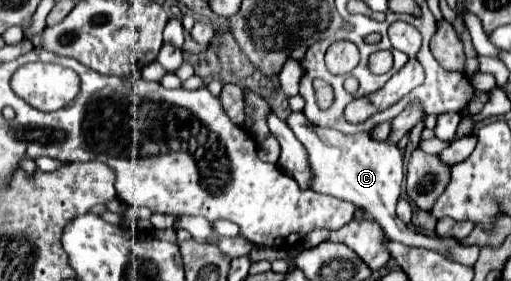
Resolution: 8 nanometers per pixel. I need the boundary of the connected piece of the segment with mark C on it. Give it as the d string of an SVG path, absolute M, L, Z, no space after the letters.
M290 113L286 119L288 127L294 131L298 141L306 147L308 157L310 157L310 167L314 171L314 181L312 189L320 193L328 193L340 199L346 199L354 203L356 207L362 207L372 221L376 221L388 239L400 241L410 247L426 247L442 257L470 265L478 261L480 255L480 245L464 245L454 237L440 237L440 235L422 235L408 227L404 221L398 219L394 213L394 203L398 203L400 197L400 185L404 177L404 167L402 167L402 153L396 143L392 141L376 141L370 137L370 131L366 133L356 133L356 135L344 135L332 127L320 127L314 125L306 119L304 113Z

